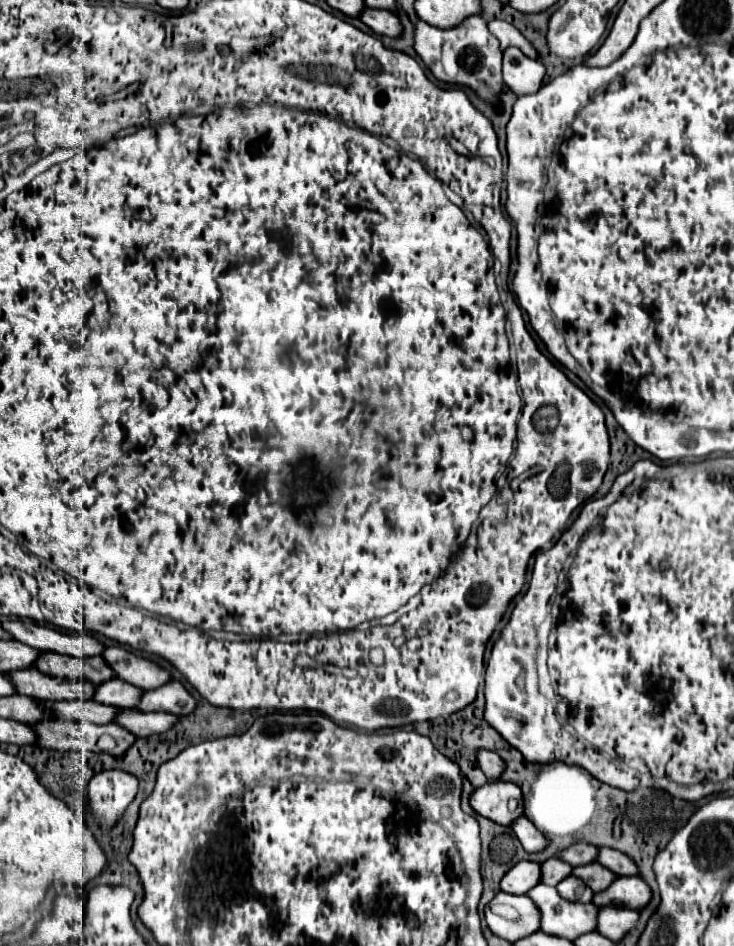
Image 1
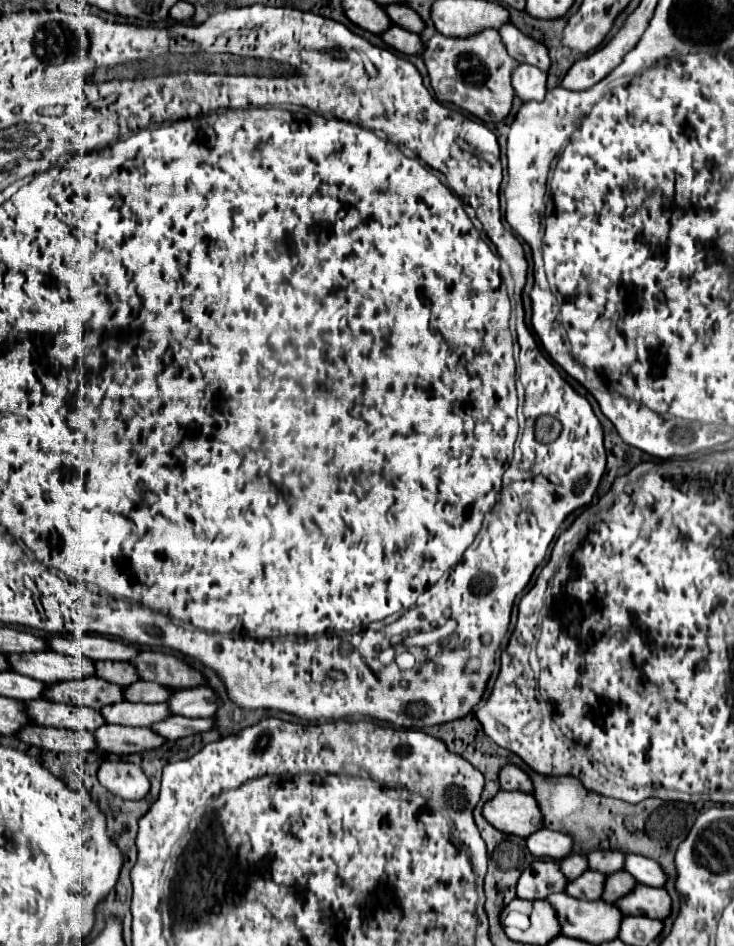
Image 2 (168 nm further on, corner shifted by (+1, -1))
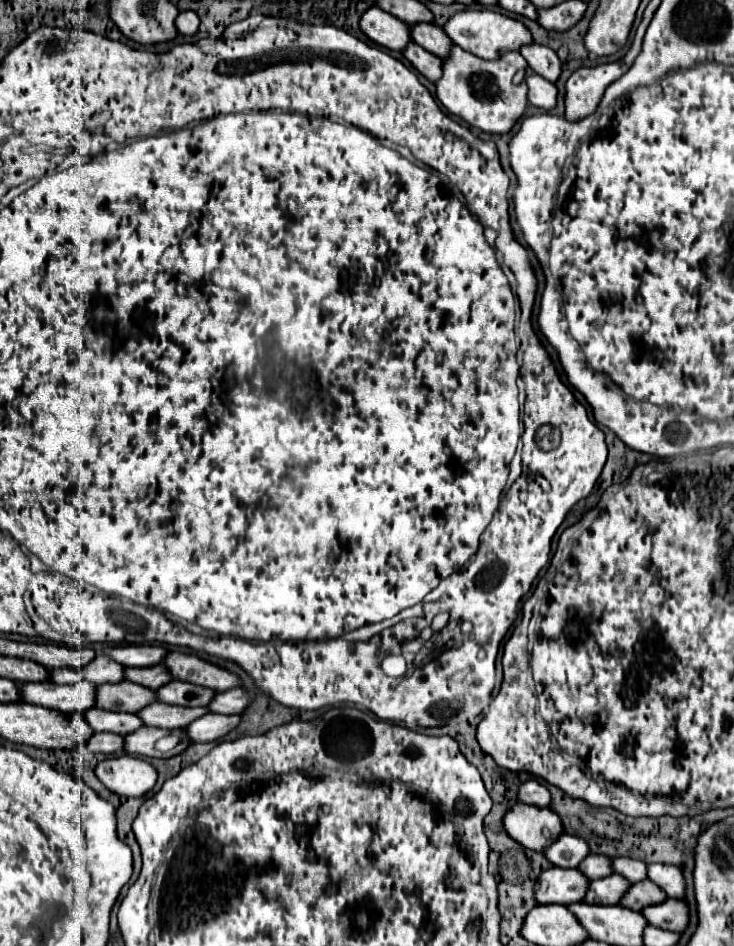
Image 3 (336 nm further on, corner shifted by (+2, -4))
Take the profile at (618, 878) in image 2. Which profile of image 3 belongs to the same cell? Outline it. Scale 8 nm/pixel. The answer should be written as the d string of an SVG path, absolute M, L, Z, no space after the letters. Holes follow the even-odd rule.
M643 880L631 886L631 890L627 890L627 894L621 900L621 906L629 908L629 910L637 910L641 912L647 906L655 906L661 904L667 898L667 894L651 880Z

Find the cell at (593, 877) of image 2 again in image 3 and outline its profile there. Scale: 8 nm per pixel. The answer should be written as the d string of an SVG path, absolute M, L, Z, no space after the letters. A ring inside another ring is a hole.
M611 874L609 878L591 882L585 900L587 900L587 904L615 906L615 904L619 904L623 894L629 890L629 886L631 886L631 882L627 878L623 878L621 874Z

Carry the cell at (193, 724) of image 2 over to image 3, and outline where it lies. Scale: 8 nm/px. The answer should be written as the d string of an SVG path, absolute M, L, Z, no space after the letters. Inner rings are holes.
M205 714L203 718L197 718L191 726L185 730L189 732L193 742L215 742L217 738L231 732L241 722L239 714L225 716L225 714Z

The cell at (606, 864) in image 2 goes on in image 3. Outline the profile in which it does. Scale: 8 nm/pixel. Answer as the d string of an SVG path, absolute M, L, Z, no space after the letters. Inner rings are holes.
M615 858L613 860L613 870L619 874L625 874L629 882L641 882L647 878L647 864L631 858Z

